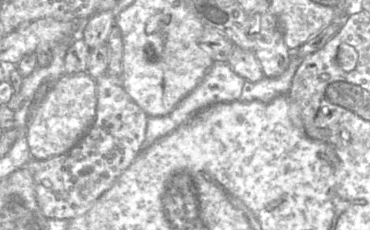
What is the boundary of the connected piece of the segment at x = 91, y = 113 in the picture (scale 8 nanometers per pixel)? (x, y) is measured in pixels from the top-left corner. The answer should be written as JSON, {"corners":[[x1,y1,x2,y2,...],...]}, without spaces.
{"corners":[[88,72,62,75,29,114,26,138,32,159,45,160,73,149,94,124,96,111,95,79]]}

